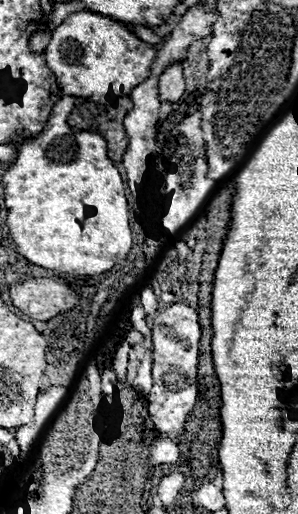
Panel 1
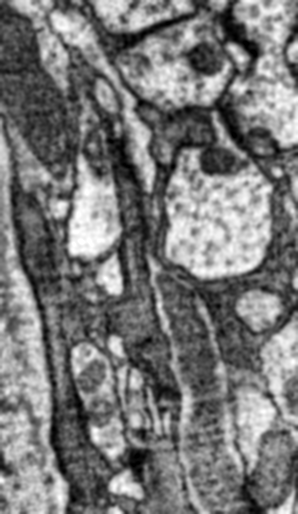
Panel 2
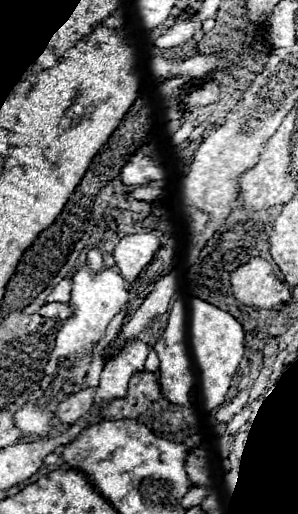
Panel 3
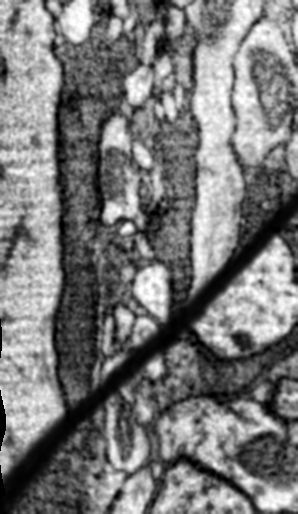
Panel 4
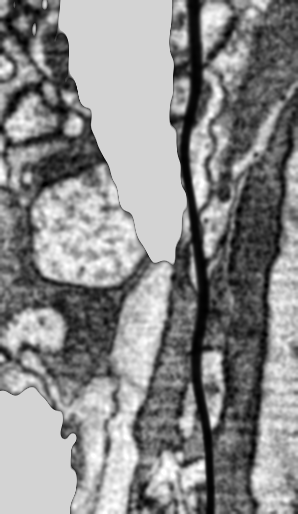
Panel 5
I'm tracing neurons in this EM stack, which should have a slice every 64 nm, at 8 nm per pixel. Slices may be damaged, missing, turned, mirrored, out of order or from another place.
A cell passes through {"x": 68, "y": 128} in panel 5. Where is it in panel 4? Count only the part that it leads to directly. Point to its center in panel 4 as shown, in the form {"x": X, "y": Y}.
{"x": 262, "y": 392}

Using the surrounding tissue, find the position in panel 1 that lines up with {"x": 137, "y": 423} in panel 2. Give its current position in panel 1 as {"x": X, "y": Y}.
{"x": 140, "y": 389}

